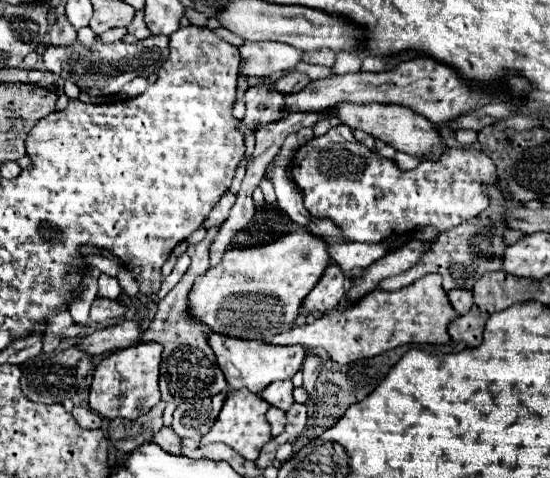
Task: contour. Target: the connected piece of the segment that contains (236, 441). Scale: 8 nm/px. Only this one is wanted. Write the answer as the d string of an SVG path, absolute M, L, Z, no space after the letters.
M237 389L237 391L229 391L223 409L215 421L215 425L211 427L211 431L201 439L203 445L207 443L225 443L229 447L233 447L239 455L243 455L249 461L255 461L259 457L261 447L271 439L271 427L265 419L265 413L269 409L269 403L265 399L261 399L257 393L251 393L247 389Z

